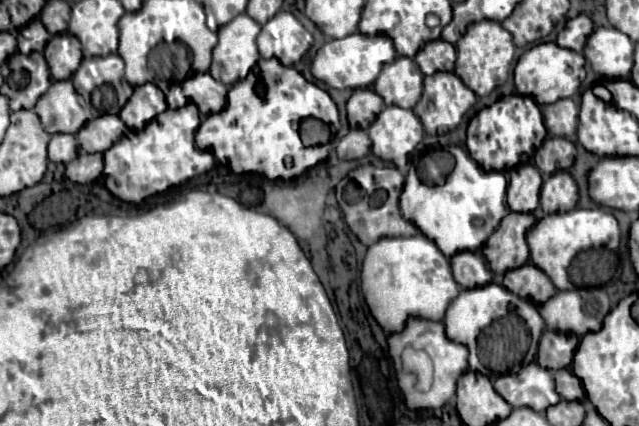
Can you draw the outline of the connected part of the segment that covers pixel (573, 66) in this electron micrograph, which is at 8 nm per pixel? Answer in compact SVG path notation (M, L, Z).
M553 42L533 46L519 58L515 66L517 92L523 96L531 96L539 104L549 104L573 96L583 80L585 80L585 56L573 50L565 50Z

